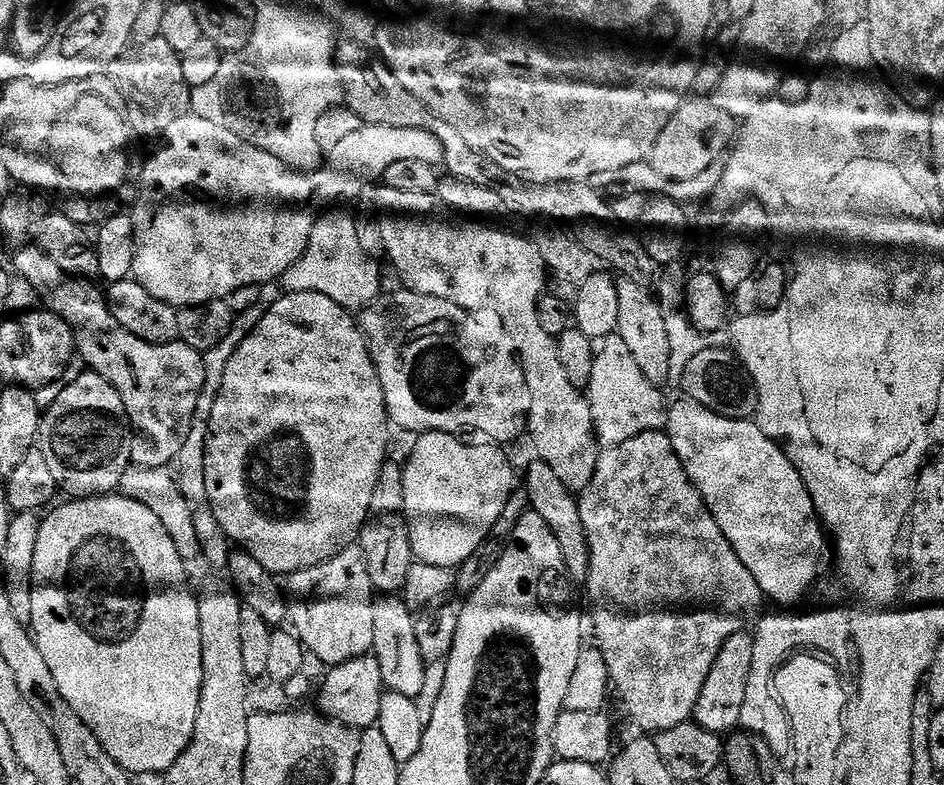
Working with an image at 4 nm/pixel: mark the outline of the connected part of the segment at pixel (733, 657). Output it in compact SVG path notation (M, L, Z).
M745 630L726 638L722 650L718 650L718 658L714 658L714 666L706 677L706 686L702 686L702 694L698 694L698 706L694 706L692 711L692 720L702 726L702 730L728 734L740 728L742 702L746 702L746 686L754 666L755 645L755 635Z

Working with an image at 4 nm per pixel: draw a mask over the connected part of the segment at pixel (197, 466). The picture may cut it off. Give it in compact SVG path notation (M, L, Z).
M273 282L263 285L260 289L258 302L250 306L250 310L239 313L236 320L230 326L230 334L214 346L214 350L204 353L204 365L206 366L206 382L202 386L202 394L198 398L198 410L192 419L193 435L186 438L186 446L182 446L179 459L184 460L186 467L192 471L192 477L188 480L184 492L180 484L171 476L168 468L138 468L130 466L124 475L122 495L134 502L142 502L146 510L151 510L158 517L158 522L166 526L166 534L174 542L178 554L185 562L192 562L192 559L201 552L204 560L212 568L227 569L230 541L228 535L222 530L218 518L212 509L212 503L208 500L206 490L206 446L208 445L208 423L214 410L214 402L222 390L222 374L226 374L226 366L230 366L230 358L234 358L234 350L246 339L262 322L262 318L268 313L268 307L278 302L282 295L282 288L279 283Z

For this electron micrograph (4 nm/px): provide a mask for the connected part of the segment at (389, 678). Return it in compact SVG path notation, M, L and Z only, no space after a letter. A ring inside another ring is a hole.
M384 594L374 603L374 642L372 652L382 666L385 689L397 692L412 700L422 692L425 685L427 664L418 646L416 637L417 617L405 606L403 599L396 594Z

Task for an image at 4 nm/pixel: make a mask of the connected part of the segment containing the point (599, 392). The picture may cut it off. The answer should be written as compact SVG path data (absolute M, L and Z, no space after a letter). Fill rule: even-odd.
M615 332L607 336L597 347L593 373L586 389L597 443L613 448L638 434L663 431L668 424L668 404L661 392L639 369L620 334Z

